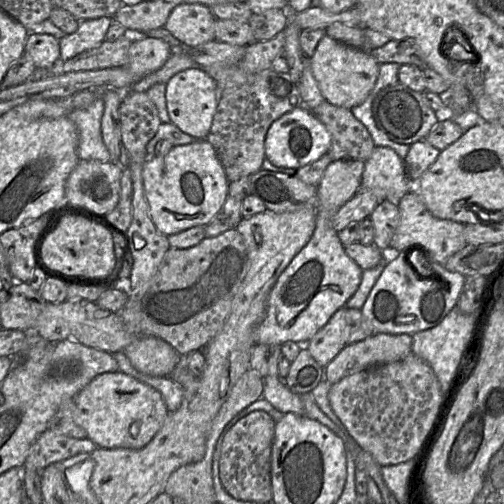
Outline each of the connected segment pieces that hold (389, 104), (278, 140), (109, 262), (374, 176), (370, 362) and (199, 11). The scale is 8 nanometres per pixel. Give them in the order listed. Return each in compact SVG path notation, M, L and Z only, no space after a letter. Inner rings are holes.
M400 82L387 86L377 94L372 103L372 115L377 128L390 140L408 145L425 139L439 122L428 104L425 92L414 91Z
M298 107L269 127L264 142L265 157L277 167L298 169L327 154L330 144L331 136L325 125L309 109Z
M67 216L44 241L41 248L43 261L52 269L66 274L89 278L108 278L116 264L115 240L112 233L82 217Z
M375 146L371 156L364 162L364 171L361 178L360 190L368 190L379 201L389 201L398 205L402 197L413 188L404 161L390 148Z
M373 334L346 345L325 367L325 372L328 381L335 384L348 375L371 366L402 360L411 353L412 335Z
M182 3L171 11L164 28L185 47L195 48L215 40L215 20L209 7L199 3Z

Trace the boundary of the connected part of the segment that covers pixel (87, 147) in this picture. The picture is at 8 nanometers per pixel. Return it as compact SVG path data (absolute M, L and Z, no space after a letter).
M97 97L90 105L71 111L69 119L78 132L77 155L80 160L110 162L110 153L102 139L101 120L104 112L102 97Z

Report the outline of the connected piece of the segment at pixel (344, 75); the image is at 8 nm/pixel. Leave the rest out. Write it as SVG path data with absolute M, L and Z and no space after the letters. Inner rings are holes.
M324 35L310 58L311 69L326 101L337 107L352 109L372 91L379 73L379 63L365 50L345 45Z

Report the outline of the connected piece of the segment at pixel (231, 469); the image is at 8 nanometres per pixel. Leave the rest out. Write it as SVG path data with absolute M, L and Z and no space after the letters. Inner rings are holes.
M254 411L235 423L226 433L219 460L219 476L225 490L241 501L270 503L271 455L276 422L264 411Z

